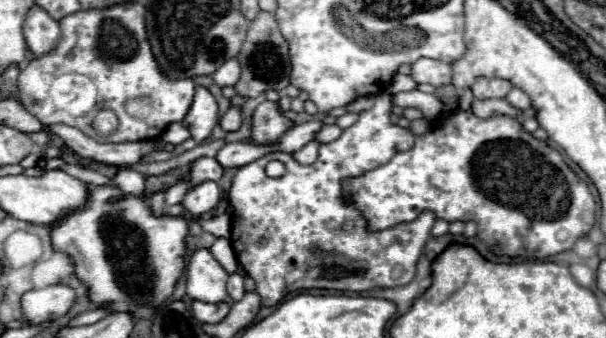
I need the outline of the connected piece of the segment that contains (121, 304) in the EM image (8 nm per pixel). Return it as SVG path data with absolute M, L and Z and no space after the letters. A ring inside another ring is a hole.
M94 186L90 206L52 230L52 246L74 258L76 276L90 288L90 300L96 306L108 304L112 312L130 310L138 318L152 318L156 308L172 296L184 270L188 224L182 216L154 218L146 196L126 194L126 202L106 202L114 190L124 194L114 186Z

